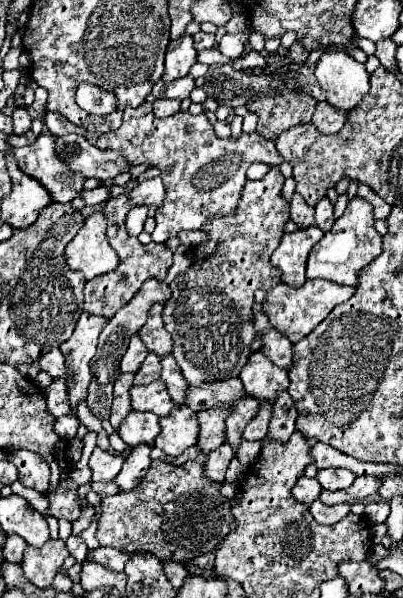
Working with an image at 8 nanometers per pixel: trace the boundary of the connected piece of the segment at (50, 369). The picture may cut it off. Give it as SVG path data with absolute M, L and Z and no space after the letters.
M59 348L43 354L43 356L39 358L39 364L41 364L41 368L43 368L49 376L53 376L53 378L63 378L63 380L67 380L67 378L71 376L69 368L65 366L65 356L63 356L63 352L61 352Z

